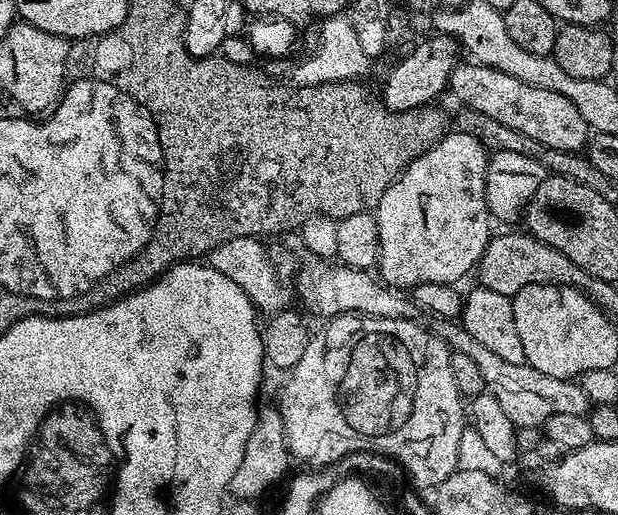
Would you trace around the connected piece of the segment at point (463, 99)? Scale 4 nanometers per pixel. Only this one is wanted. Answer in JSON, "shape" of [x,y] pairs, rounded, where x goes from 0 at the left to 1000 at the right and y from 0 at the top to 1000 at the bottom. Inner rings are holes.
{"shape":[[[746,120],[730,144],[725,177],[733,179],[741,204],[788,221],[814,243],[853,260],[880,289],[939,297],[955,272],[956,252],[950,237],[943,237],[943,221],[924,206],[921,192],[911,190],[911,183],[898,183],[898,175],[853,167],[853,159],[827,151],[827,144],[794,136],[770,120]]]}

